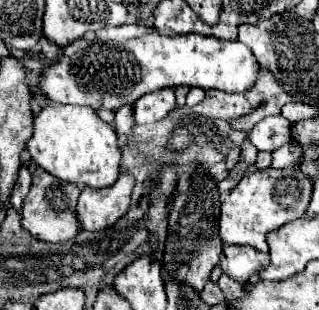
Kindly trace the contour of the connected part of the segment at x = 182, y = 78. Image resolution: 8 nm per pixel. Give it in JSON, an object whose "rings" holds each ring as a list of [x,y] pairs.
{"rings":[[[130,23],[130,25],[122,25],[122,27],[104,27],[104,31],[90,31],[82,39],[76,39],[74,43],[70,43],[64,49],[62,57],[58,59],[58,63],[54,63],[52,67],[46,67],[44,69],[44,77],[40,79],[40,91],[52,103],[68,103],[68,105],[84,105],[84,107],[92,107],[92,109],[110,109],[110,111],[116,111],[118,107],[122,107],[122,105],[134,105],[134,101],[140,99],[142,95],[152,93],[152,91],[158,91],[158,89],[164,89],[164,87],[188,85],[188,87],[202,87],[206,91],[208,89],[220,89],[220,91],[228,91],[228,93],[242,93],[242,91],[248,91],[250,87],[254,87],[254,83],[258,79],[258,73],[260,73],[260,65],[256,63],[256,57],[240,41],[222,41],[222,39],[206,37],[206,35],[198,35],[198,33],[192,33],[192,35],[174,35],[170,31],[156,31],[154,27],[148,27],[148,25],[142,25],[142,23],[138,23],[138,25],[136,23]]]}

